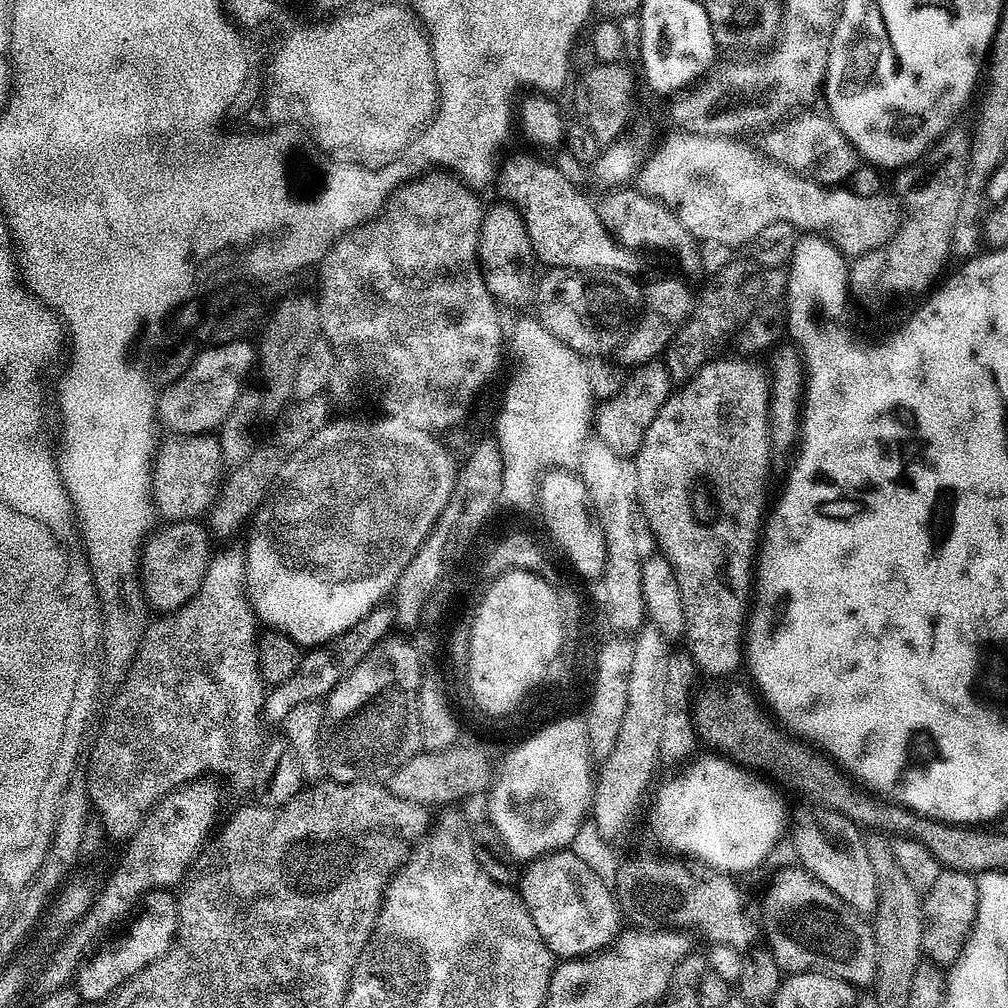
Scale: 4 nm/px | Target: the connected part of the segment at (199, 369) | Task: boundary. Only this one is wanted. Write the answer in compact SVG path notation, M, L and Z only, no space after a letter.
M247 339L236 340L233 344L221 344L219 346L209 347L197 355L196 361L192 363L192 368L184 375L178 383L171 388L163 389L160 400L160 420L169 428L169 433L176 436L207 436L220 430L226 422L226 414L231 414L239 396L246 389L249 383L248 375L252 368L258 364L258 348L255 343L248 344Z

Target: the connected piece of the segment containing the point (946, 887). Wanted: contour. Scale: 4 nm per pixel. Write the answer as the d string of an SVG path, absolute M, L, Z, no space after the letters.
M941 871L938 882L923 897L924 905L924 951L923 955L941 966L955 965L972 938L978 918L980 895L977 877L961 872Z

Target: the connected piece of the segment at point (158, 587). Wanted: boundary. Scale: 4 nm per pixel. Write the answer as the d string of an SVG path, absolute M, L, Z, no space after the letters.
M200 522L168 524L157 536L156 533L149 535L142 549L142 587L149 609L156 611L157 608L160 614L171 614L201 595L204 579L214 560L211 546L209 533Z

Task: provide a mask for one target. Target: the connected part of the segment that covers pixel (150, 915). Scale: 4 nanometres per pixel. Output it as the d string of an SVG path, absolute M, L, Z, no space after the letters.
M168 890L148 893L141 899L138 911L127 928L128 932L122 933L117 940L110 941L93 960L91 957L80 965L74 984L79 991L81 1001L88 1003L89 1000L90 1003L99 1005L116 993L124 983L139 975L142 970L158 963L172 949L176 932L180 928L177 897Z

